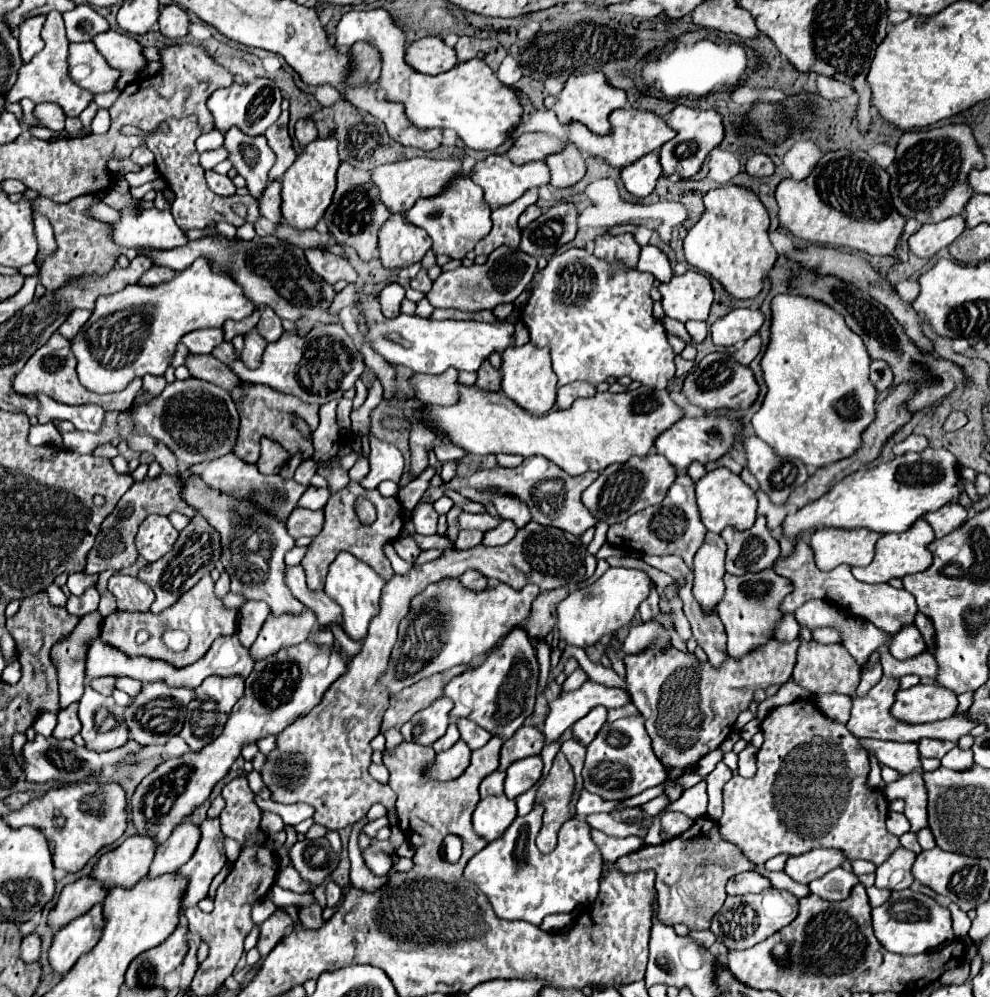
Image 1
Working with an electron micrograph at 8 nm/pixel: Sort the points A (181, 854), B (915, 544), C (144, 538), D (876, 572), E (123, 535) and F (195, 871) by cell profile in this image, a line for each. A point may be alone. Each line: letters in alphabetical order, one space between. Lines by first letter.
A
B D
C
E
F

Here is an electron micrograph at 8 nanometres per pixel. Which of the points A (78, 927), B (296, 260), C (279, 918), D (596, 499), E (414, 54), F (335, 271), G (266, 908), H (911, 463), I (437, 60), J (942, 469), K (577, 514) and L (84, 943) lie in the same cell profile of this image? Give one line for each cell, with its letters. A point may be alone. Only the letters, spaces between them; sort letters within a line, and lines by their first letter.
A L
B
C
D
E I
F
G
H J
K

